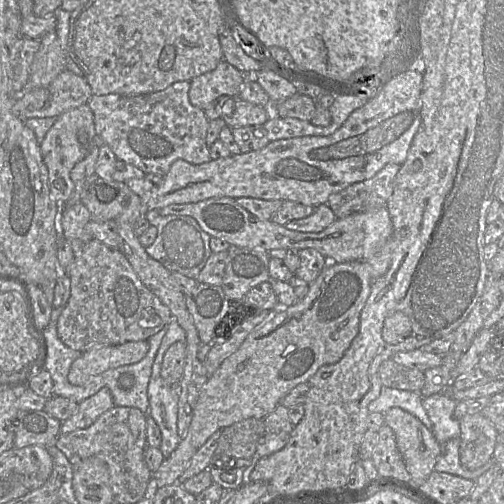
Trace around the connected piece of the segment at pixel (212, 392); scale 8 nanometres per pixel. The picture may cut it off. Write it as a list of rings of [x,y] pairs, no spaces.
[[[366,261],[328,262],[317,279],[309,284],[309,292],[304,299],[287,308],[262,312],[272,314],[248,335],[235,353],[221,363],[203,386],[187,433],[159,469],[152,473],[150,492],[177,483],[193,455],[215,432],[245,419],[264,419],[295,386],[308,382],[321,366],[338,362],[358,335],[360,313],[370,295],[373,280],[371,266]]]

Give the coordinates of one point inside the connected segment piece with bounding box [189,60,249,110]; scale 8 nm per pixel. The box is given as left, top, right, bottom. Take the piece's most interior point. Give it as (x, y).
(225, 80)

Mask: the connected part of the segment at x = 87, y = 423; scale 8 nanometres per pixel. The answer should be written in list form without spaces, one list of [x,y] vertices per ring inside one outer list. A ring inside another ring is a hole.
[[[103,387],[96,394],[78,404],[75,413],[62,422],[60,433],[68,434],[76,430],[86,429],[90,427],[100,415],[114,406],[110,390],[107,387]]]

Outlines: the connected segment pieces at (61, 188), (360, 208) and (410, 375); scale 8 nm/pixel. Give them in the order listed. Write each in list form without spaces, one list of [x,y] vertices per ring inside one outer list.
[[[88,103],[58,116],[40,143],[43,161],[48,170],[49,189],[57,203],[65,204],[72,196],[75,185],[70,177],[72,168],[85,158],[96,137],[94,115]]]
[[[389,163],[385,165],[372,178],[349,185],[345,189],[331,195],[327,204],[337,219],[345,218],[352,214],[374,211],[385,207],[393,193],[394,179],[401,165]]]
[[[392,358],[380,365],[379,377],[383,386],[418,393],[426,381],[424,371],[398,364]]]

